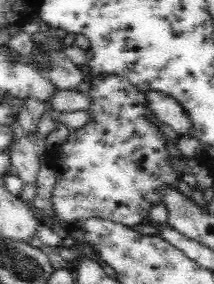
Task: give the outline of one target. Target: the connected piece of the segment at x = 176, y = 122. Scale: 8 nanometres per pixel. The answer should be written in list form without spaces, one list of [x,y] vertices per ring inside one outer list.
[[[147,91],[146,97],[149,103],[148,107],[158,121],[170,126],[179,136],[185,134],[191,136],[192,123],[188,119],[184,107],[174,97],[158,91]]]

